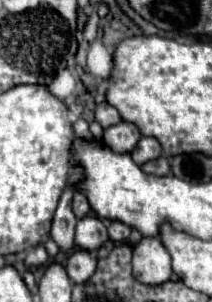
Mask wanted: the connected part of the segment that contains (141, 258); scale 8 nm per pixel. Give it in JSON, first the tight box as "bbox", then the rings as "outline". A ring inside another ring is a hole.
{"bbox":[132,237,170,285],"outline":[[[142,237],[142,241],[134,247],[132,275],[144,285],[162,285],[170,279],[170,255],[158,237]]]}

